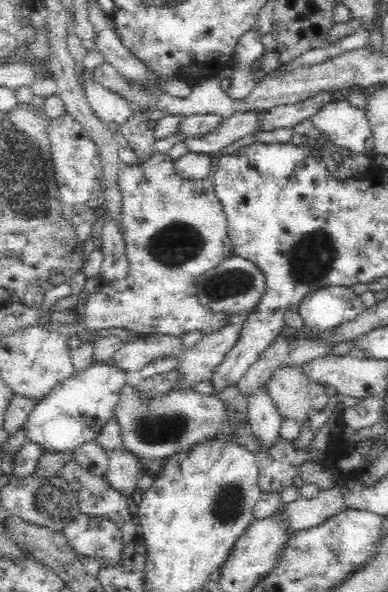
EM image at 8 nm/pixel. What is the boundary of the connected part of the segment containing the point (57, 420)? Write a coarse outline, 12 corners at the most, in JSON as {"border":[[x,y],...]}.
{"border":[[95,362],[29,412],[45,452],[95,441],[114,417],[126,373]]}

